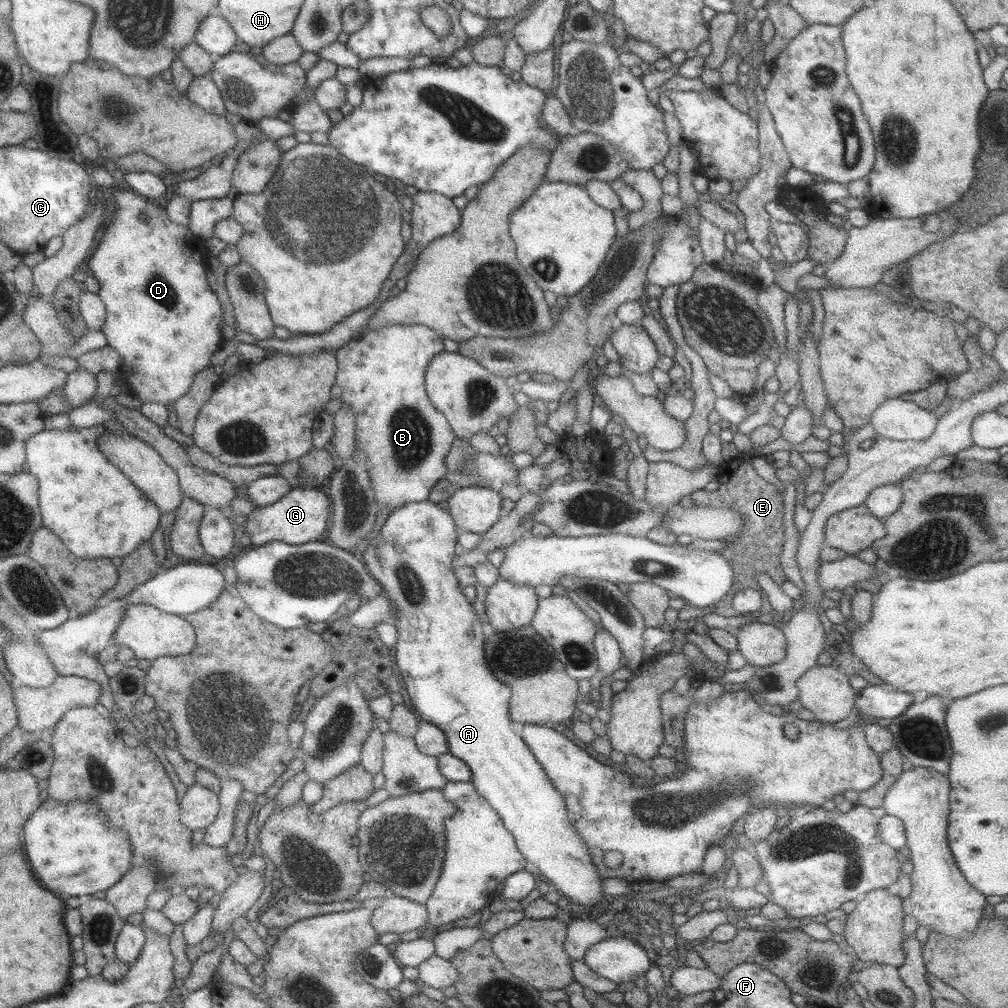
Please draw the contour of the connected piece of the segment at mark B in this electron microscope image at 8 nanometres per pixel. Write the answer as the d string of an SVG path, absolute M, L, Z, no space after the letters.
M382 325L378 329L370 329L364 332L360 338L348 340L335 353L338 363L336 384L342 386L341 404L346 406L346 408L350 408L350 412L354 412L354 418L356 418L356 447L366 456L366 466L368 466L368 472L370 472L370 480L372 480L372 486L374 486L374 491L376 492L376 504L378 504L379 509L388 508L392 512L392 510L398 510L404 504L428 500L432 486L438 480L446 477L446 463L444 463L444 458L450 452L450 446L456 440L456 436L448 419L431 403L425 385L426 368L428 368L434 356L445 352L444 342L442 340L443 337L436 331L424 325Z

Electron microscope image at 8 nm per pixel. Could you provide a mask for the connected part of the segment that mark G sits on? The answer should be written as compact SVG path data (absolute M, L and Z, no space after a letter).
M302 486L290 489L278 502L265 507L257 507L250 514L241 532L246 532L252 540L252 547L268 544L279 540L291 545L301 545L307 542L323 539L328 530L328 520L332 514L332 501L327 490Z

